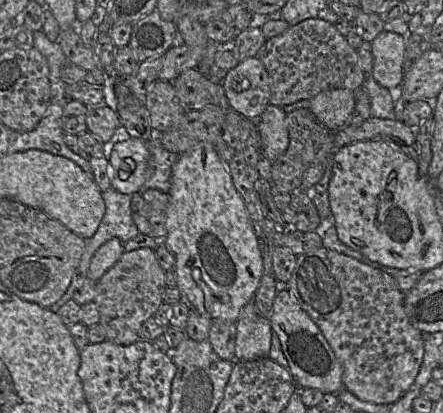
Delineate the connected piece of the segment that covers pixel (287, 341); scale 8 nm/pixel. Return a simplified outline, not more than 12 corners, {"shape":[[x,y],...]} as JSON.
{"shape":[[289,290],[270,323],[298,388],[336,394],[341,363]]}

